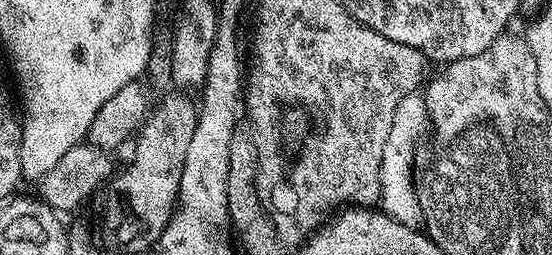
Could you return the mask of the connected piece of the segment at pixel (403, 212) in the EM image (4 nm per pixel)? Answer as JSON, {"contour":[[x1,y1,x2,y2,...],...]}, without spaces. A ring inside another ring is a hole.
{"contour":[[419,94,405,97,393,114,393,126,389,130,389,139,385,141,385,154,381,158,381,194,379,195,381,210,389,218,410,228,419,228,423,223,421,206,417,202,415,193,413,165,416,163,415,143,422,136,424,139,428,128,429,121,424,97],[411,163,413,163,412,168]]}

